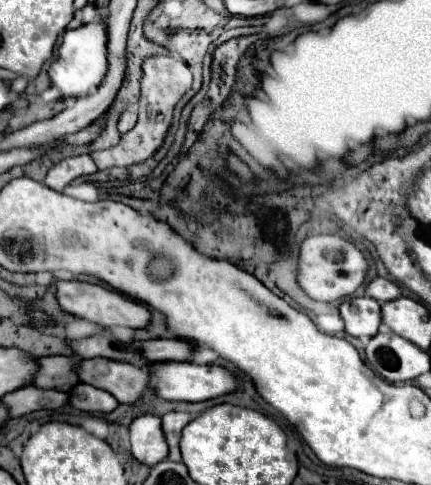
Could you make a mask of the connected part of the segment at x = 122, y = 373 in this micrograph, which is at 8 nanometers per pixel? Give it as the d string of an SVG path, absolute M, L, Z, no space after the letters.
M79 359L73 369L79 375L79 381L109 391L119 403L139 401L149 383L143 369L111 359Z

